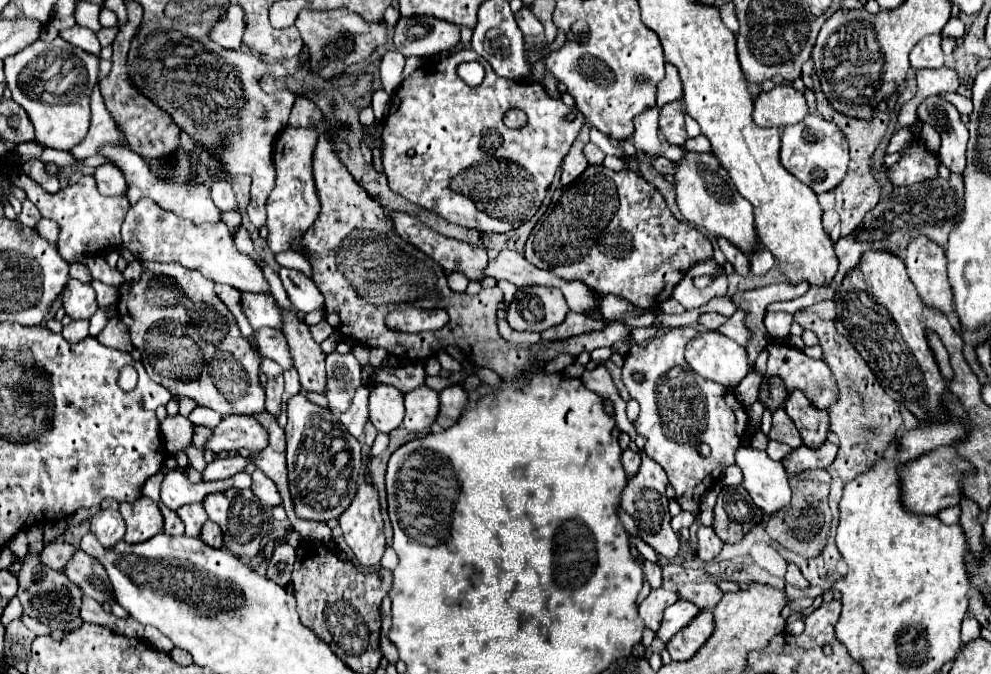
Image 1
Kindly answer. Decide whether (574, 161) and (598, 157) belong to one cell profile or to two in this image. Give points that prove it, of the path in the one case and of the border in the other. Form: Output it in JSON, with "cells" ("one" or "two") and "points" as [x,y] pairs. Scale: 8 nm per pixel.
{"cells":"two","points":[[589,142],[584,147],[583,150],[584,155],[586,156],[586,159],[588,160],[589,164]]}

